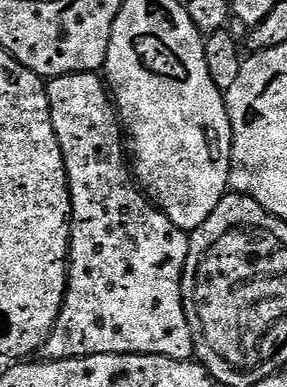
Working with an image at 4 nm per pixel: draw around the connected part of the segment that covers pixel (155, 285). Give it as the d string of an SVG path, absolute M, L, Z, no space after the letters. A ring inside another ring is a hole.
M72 73L71 75L52 78L48 82L47 88L49 106L51 107L51 123L55 127L55 135L59 139L59 147L63 151L65 170L69 180L73 220L69 223L69 282L65 288L63 307L59 313L57 326L51 331L47 343L41 348L40 356L50 361L70 361L70 359L90 357L91 355L150 353L156 357L170 357L172 361L190 360L194 356L192 353L195 329L191 324L191 318L185 314L185 300L181 297L181 276L187 263L189 233L184 229L175 227L175 223L171 223L167 219L167 215L161 212L135 184L135 178L127 164L127 153L123 148L123 126L114 102L107 92L106 82L97 73Z

